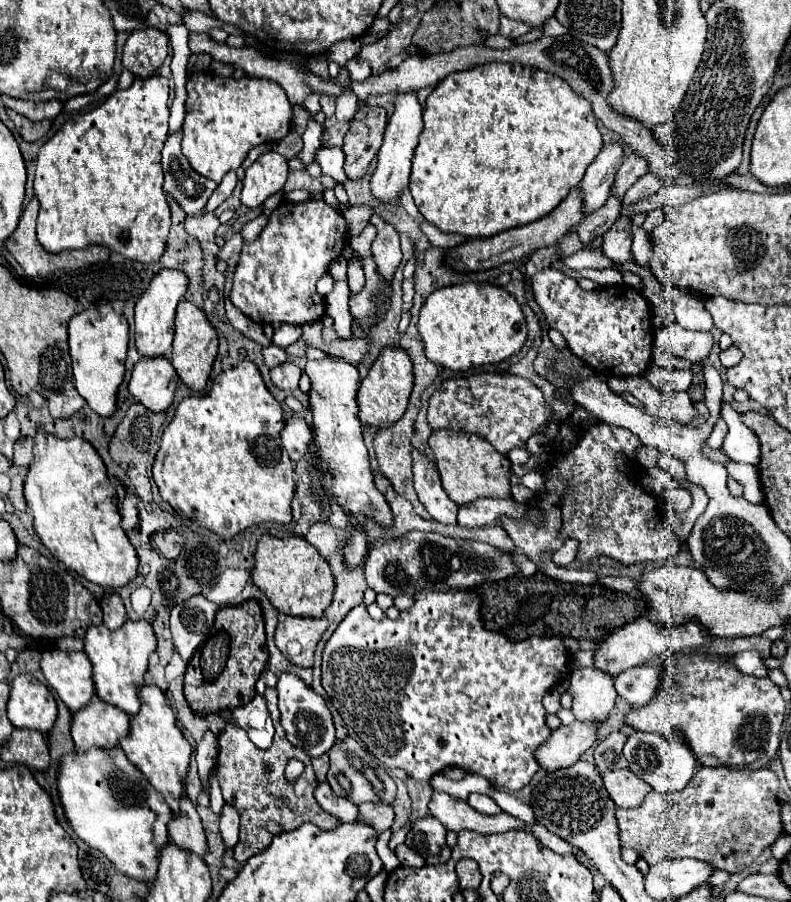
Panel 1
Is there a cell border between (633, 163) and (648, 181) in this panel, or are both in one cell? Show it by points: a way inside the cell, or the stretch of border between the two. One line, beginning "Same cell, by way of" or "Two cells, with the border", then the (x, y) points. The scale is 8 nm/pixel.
Two cells, with the border (622, 201), (627, 190), (639, 178), (649, 173)

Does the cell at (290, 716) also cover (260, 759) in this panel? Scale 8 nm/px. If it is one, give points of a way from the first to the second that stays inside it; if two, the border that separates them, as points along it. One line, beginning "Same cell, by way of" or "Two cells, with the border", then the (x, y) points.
Two cells, with the border (277, 687), (280, 721), (287, 740), (298, 749), (305, 750), (311, 757)

